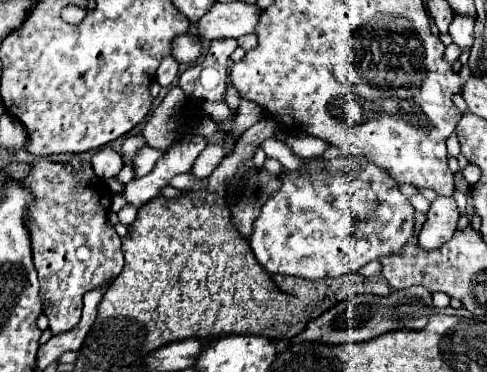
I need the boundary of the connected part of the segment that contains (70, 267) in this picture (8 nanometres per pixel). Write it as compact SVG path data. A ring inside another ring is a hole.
M42 158L32 166L30 176L22 184L36 196L30 208L28 228L32 234L34 266L40 276L40 296L52 302L44 314L50 320L50 332L64 334L80 322L82 296L106 280L116 278L124 266L120 236L106 218L112 192L104 180L94 176L90 162L80 160L58 164Z

